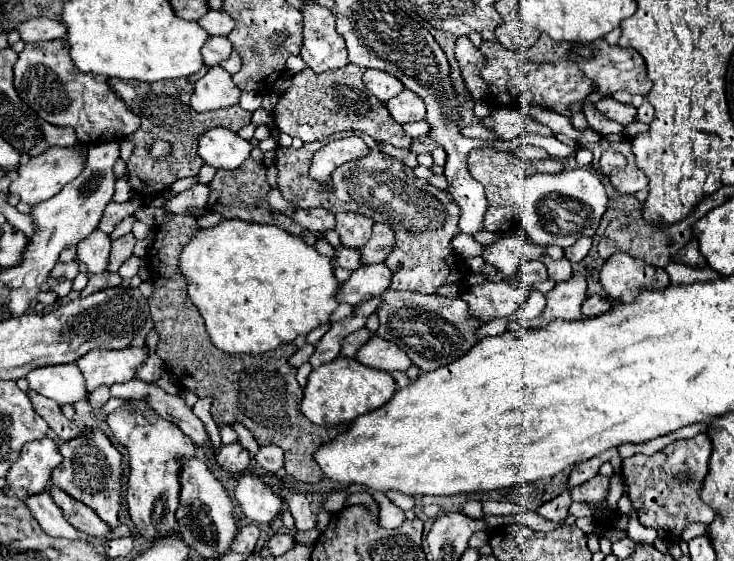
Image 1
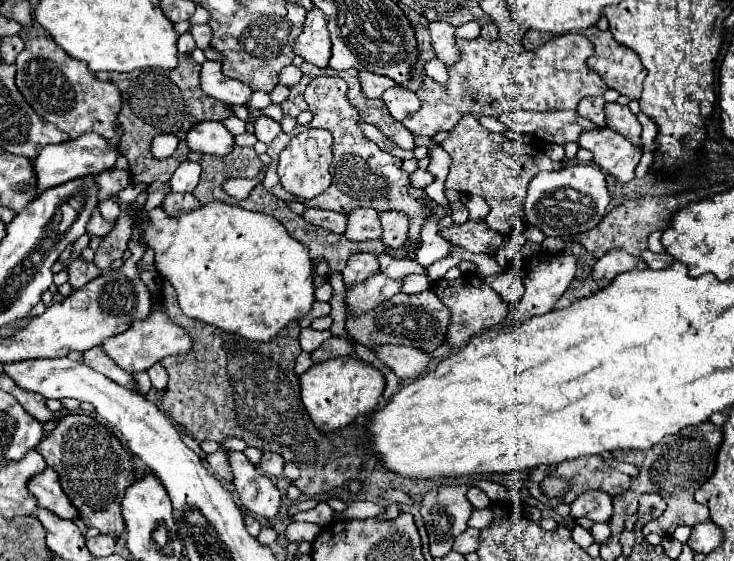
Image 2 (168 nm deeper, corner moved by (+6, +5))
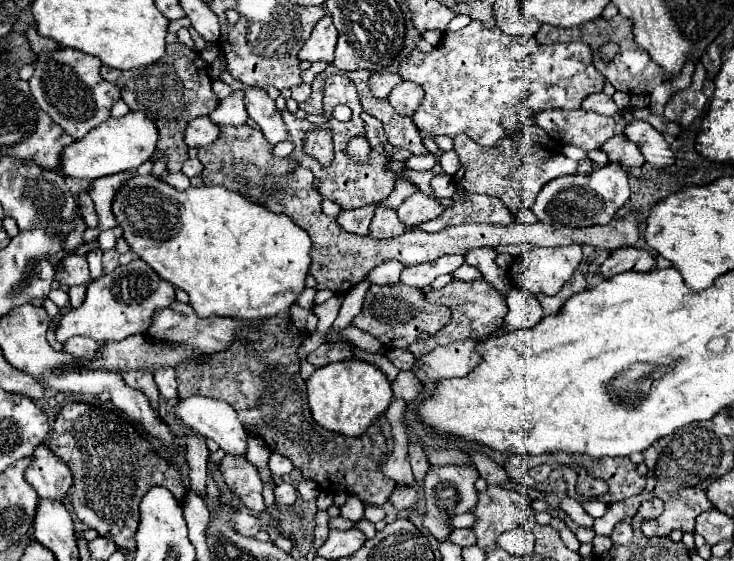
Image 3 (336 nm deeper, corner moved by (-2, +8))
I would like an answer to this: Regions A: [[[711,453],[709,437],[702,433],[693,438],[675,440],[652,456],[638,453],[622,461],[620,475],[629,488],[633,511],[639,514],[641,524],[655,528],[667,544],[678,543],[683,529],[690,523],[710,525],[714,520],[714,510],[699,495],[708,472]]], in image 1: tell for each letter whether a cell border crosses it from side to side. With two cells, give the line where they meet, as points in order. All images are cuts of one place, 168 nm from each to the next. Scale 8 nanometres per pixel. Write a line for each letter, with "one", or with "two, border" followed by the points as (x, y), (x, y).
A: one

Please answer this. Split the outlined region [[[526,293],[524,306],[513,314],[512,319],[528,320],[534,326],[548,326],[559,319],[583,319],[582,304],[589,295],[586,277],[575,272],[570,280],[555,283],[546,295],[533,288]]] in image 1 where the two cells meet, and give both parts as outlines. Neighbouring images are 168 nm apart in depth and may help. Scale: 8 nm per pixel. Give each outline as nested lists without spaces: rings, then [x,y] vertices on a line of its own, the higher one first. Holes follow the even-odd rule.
[[[573,273],[570,280],[555,283],[555,286],[545,295],[546,297],[546,308],[544,308],[542,314],[531,321],[530,323],[534,326],[548,326],[555,320],[566,320],[566,321],[578,321],[583,319],[582,304],[587,300],[589,295],[588,283],[586,277],[581,273]]]
[[[532,288],[526,293],[527,300],[524,306],[522,306],[516,314],[513,314],[512,319],[533,321],[538,318],[542,314],[544,308],[546,308],[546,297],[543,292]]]

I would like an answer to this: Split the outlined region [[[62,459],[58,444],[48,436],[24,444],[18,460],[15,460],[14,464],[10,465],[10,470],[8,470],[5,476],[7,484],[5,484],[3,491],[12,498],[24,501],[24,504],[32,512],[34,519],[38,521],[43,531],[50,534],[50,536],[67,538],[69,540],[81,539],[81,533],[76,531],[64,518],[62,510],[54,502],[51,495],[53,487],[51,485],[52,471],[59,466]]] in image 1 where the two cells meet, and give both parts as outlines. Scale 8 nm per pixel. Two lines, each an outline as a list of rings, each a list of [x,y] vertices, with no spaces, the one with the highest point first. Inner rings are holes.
[[[45,436],[24,444],[18,460],[10,465],[5,476],[6,495],[25,501],[51,485],[52,471],[62,462],[59,446]]]
[[[53,485],[37,492],[24,501],[28,506],[34,519],[38,521],[43,531],[50,536],[67,538],[69,540],[81,539],[82,535],[64,518],[64,514],[59,506],[54,502],[51,495]]]

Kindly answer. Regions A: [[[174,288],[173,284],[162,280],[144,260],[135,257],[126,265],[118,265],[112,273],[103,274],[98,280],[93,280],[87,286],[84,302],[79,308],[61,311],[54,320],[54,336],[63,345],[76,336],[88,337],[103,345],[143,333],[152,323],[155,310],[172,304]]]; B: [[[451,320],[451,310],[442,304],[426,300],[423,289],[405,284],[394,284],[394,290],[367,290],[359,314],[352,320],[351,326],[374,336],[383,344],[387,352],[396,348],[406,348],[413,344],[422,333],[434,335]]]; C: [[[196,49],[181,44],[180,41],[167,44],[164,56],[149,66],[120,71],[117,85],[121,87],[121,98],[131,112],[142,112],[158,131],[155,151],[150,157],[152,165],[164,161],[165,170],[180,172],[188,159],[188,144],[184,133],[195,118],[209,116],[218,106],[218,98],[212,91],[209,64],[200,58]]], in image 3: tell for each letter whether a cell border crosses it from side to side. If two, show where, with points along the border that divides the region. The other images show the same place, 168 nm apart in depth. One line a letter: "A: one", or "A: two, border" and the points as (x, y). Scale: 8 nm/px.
A: one
B: one
C: one

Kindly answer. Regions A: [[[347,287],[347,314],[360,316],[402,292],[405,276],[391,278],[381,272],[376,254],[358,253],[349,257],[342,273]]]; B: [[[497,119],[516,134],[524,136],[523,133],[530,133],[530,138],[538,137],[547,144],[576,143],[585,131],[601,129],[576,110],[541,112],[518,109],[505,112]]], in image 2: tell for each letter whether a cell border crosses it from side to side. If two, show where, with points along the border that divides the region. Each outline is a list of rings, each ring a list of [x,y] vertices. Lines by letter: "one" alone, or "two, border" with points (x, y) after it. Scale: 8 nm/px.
A: two, border (380, 272), (378, 271), (366, 280), (347, 288)
B: one

